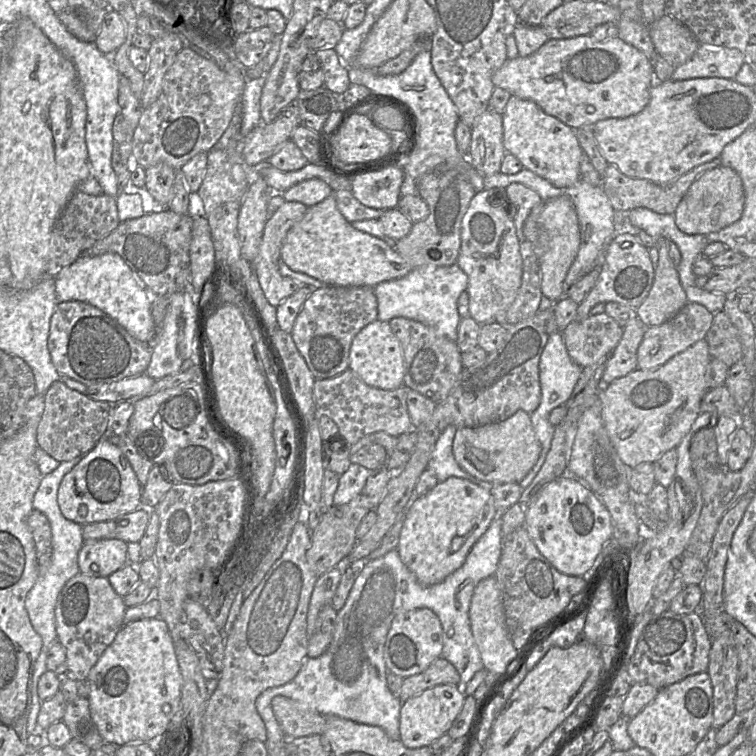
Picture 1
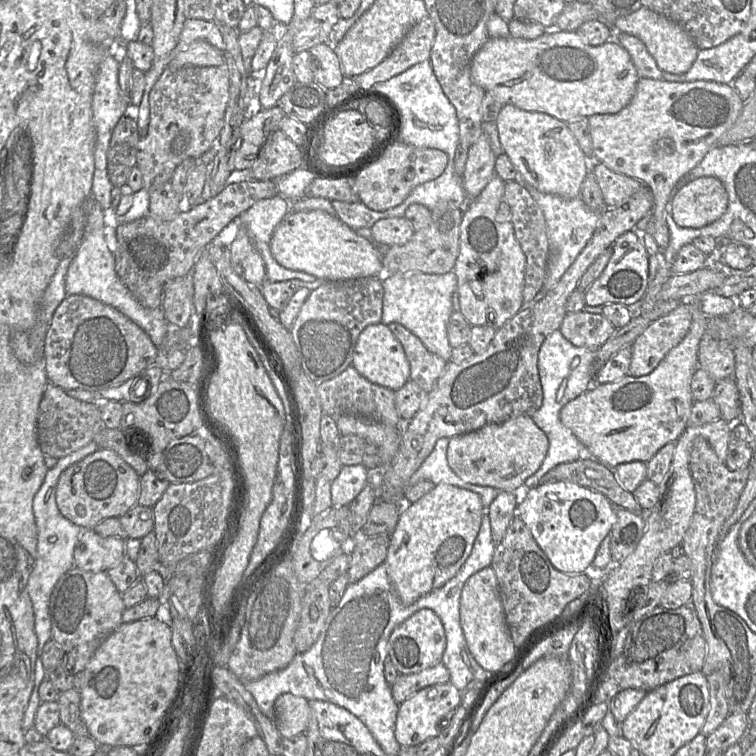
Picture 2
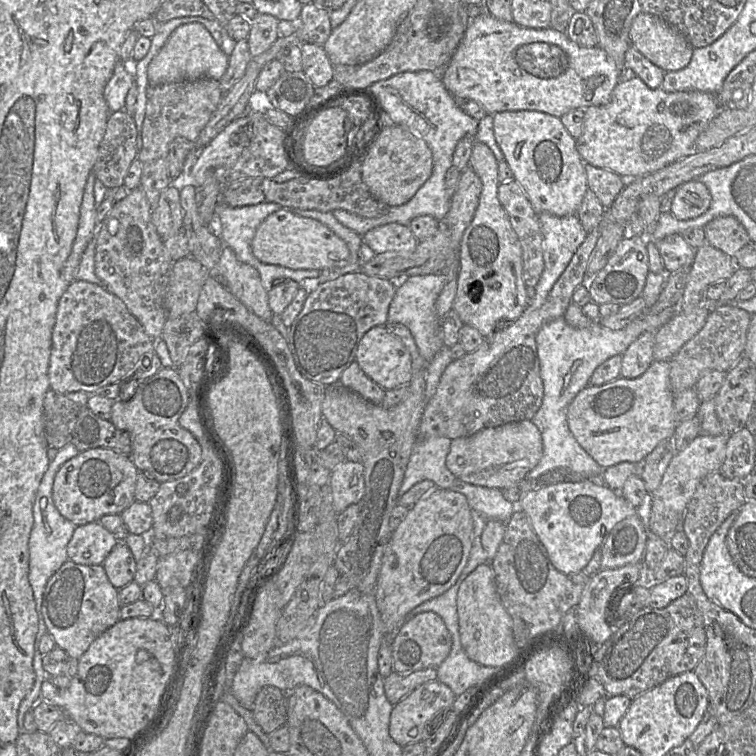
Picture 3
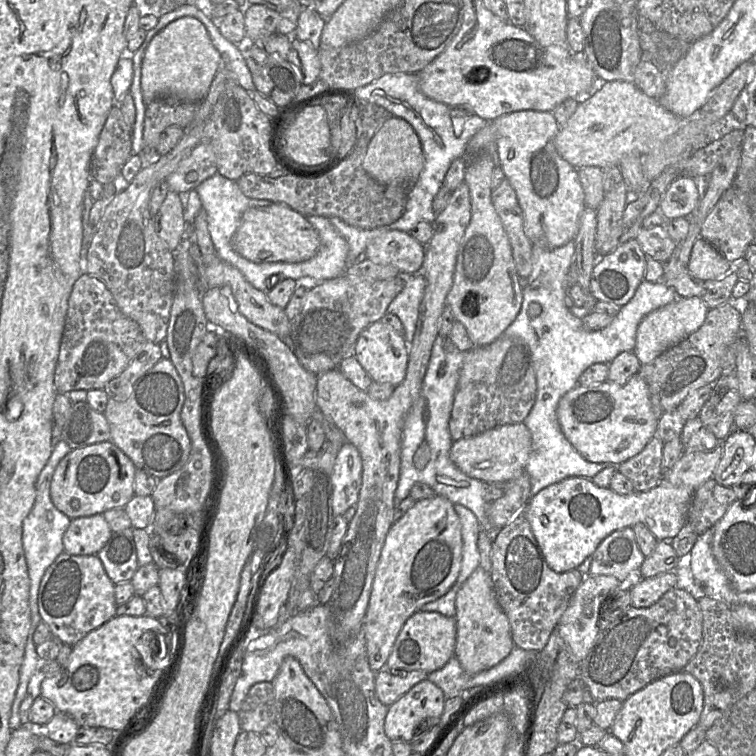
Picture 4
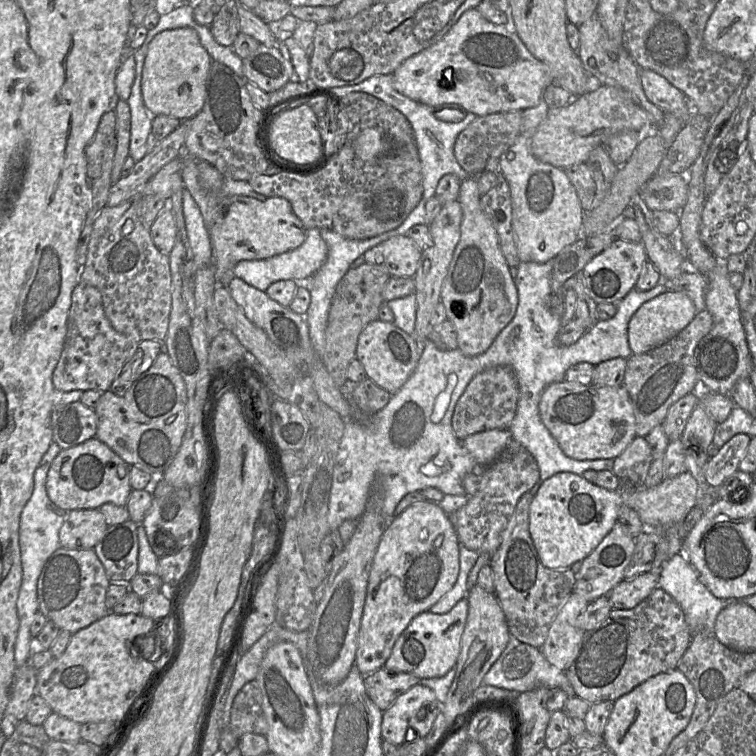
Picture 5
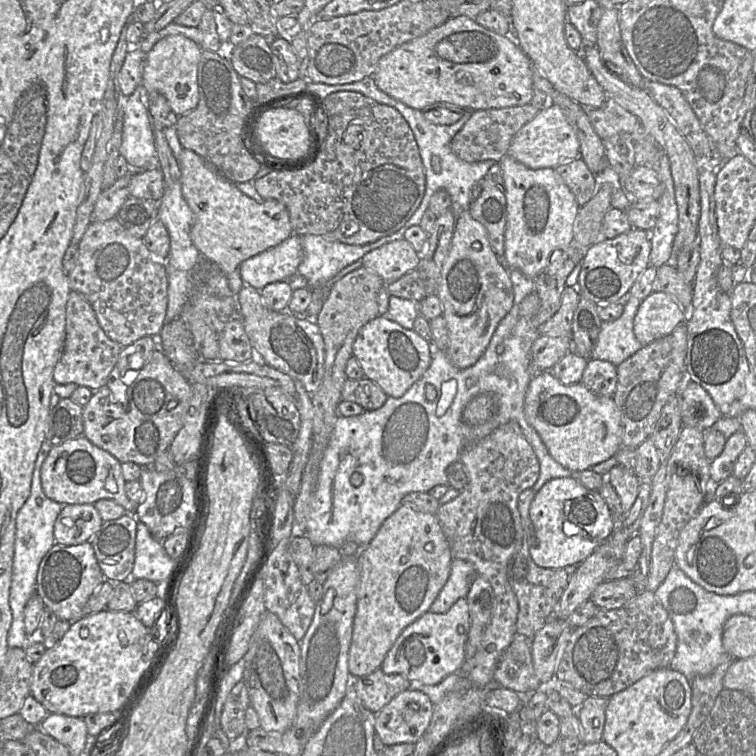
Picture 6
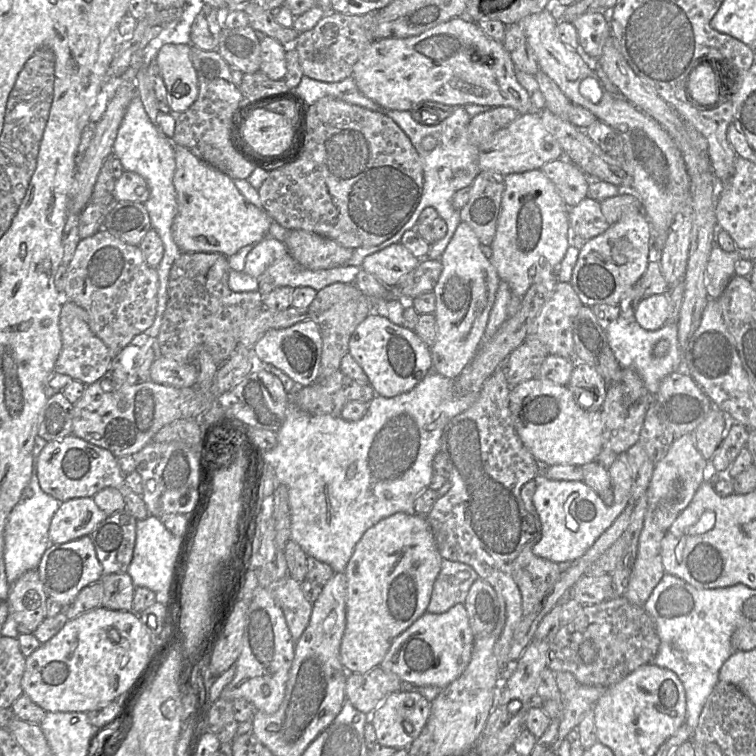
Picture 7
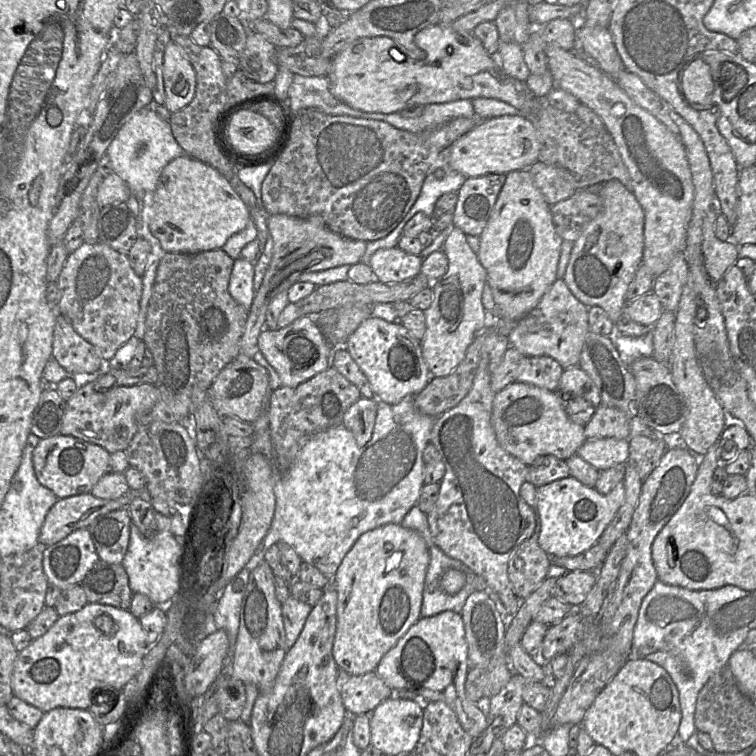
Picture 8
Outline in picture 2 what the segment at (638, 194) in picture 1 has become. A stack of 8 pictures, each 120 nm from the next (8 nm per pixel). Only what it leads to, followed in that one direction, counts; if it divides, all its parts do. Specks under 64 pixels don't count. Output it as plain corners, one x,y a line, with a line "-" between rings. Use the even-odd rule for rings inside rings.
601,163
591,164
589,171
601,189
607,208
622,206
643,186
640,181
616,173

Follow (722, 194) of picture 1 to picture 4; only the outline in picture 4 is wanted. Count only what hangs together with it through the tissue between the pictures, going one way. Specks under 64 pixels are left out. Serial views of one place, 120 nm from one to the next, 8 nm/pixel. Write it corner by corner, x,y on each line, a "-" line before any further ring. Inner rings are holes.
680,175
667,188
660,202
659,211
669,219
688,217
696,209
699,200
696,180

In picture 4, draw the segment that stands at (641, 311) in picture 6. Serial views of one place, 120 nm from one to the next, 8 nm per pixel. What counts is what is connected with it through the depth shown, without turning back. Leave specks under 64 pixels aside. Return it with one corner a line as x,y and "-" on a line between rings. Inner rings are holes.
679,297
647,314
639,323
634,353
641,364
648,364
668,348
680,343
700,328
709,308
701,297

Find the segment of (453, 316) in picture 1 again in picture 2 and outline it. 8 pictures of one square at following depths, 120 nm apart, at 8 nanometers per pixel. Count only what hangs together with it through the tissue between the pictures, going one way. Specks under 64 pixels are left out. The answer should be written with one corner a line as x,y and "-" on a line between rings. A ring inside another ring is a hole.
408,271
381,276
383,309
381,322
385,325
399,323
417,336
428,351
445,361
451,359
452,347
447,336
447,323
453,312
452,297
457,290
457,277
454,271
445,274
425,274

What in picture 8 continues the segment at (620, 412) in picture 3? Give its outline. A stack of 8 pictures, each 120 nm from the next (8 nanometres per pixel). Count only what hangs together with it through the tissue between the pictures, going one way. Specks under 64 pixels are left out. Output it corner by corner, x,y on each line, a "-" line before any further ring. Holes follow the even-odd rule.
513,382
495,394
491,423
500,446
526,465
539,456
552,455
567,460
576,455
587,440
584,426
570,420
557,391
521,382

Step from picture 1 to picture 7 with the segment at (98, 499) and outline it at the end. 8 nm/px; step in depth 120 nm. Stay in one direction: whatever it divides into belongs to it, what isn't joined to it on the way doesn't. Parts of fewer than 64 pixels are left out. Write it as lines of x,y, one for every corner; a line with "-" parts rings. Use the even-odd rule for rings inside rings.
73,434
63,439
49,441
41,450
37,459
37,477
40,488
60,502
74,498
93,497
106,487
113,487
123,496
126,511
136,520
149,516
141,495
134,493
125,483
117,458
108,450
93,445

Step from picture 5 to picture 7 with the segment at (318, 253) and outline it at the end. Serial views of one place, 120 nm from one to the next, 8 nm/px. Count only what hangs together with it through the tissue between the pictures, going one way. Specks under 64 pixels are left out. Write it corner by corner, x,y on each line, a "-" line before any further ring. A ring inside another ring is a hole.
267,236
248,253
243,271
258,279
271,264
287,254
289,253
283,242

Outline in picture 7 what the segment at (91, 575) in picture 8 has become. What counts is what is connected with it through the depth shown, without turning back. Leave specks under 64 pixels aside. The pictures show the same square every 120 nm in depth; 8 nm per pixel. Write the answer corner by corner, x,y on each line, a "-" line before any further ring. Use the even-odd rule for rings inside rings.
127,572
103,574
99,581
104,589
102,607
118,611
133,611
135,586

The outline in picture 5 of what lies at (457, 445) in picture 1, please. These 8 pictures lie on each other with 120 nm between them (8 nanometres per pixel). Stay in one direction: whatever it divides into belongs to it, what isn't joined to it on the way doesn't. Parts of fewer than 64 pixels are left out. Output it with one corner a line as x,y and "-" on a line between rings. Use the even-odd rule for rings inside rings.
508,429
485,430
461,440
463,447
481,468
494,462
512,442

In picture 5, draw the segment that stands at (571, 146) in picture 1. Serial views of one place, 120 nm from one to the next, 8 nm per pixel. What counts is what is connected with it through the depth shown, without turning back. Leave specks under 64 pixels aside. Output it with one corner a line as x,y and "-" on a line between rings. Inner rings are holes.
542,99
535,107
521,111
521,130
514,144
508,151
514,154
512,160
503,153
499,158
499,171
505,177
511,192
512,203
512,231
518,257
521,262
545,263
566,246
575,242
581,236
585,211
580,205
576,190
563,169
541,162
531,152
531,139
538,126
546,119
549,107

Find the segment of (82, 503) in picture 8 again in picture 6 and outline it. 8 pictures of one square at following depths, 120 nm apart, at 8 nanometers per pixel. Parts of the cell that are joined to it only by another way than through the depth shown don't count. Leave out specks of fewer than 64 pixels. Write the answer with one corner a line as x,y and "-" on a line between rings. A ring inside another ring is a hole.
93,504
63,505
54,523
55,542
67,546
89,542
102,522

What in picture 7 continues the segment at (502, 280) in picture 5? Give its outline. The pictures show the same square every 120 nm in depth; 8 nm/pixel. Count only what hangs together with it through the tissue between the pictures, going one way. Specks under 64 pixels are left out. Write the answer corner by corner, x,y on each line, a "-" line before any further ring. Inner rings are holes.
465,222
457,226
440,257
442,271
433,289
437,334
430,347
432,368
438,374
455,379
471,362
484,342
488,318
495,301
500,278
482,250
472,228

